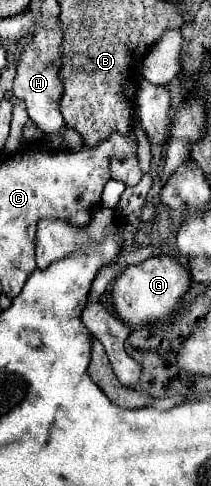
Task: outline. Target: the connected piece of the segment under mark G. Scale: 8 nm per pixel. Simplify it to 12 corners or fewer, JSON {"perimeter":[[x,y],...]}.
{"perimeter":[[169,257],[115,279],[117,315],[131,327],[167,321],[191,285]]}

